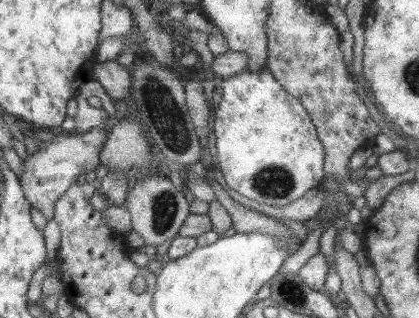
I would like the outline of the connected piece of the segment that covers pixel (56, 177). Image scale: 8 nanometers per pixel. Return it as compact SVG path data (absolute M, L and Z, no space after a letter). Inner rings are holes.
M103 126L92 128L80 135L62 133L59 130L54 132L56 132L54 141L48 143L41 141L40 145L37 145L38 151L28 154L26 160L23 160L24 173L18 177L24 197L32 207L40 210L48 221L53 219L56 201L76 183L76 180L101 165L99 154L107 139Z

